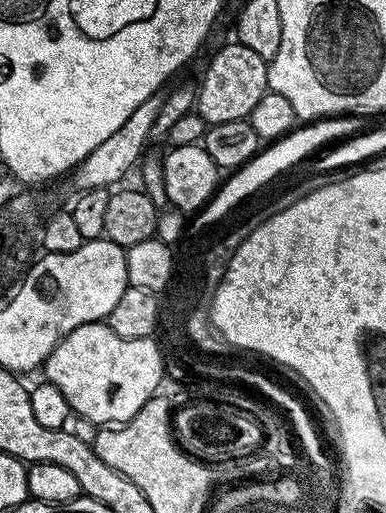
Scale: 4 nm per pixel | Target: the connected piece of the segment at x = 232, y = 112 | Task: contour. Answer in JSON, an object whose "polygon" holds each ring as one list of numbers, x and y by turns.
{"polygon":[[240,43,225,45,209,61,205,74,201,77,201,89,195,93,195,112,202,117,206,126,218,125,219,123,231,123,232,121,244,121,255,111,255,103,263,99,263,95,269,89,269,66,251,47]]}

